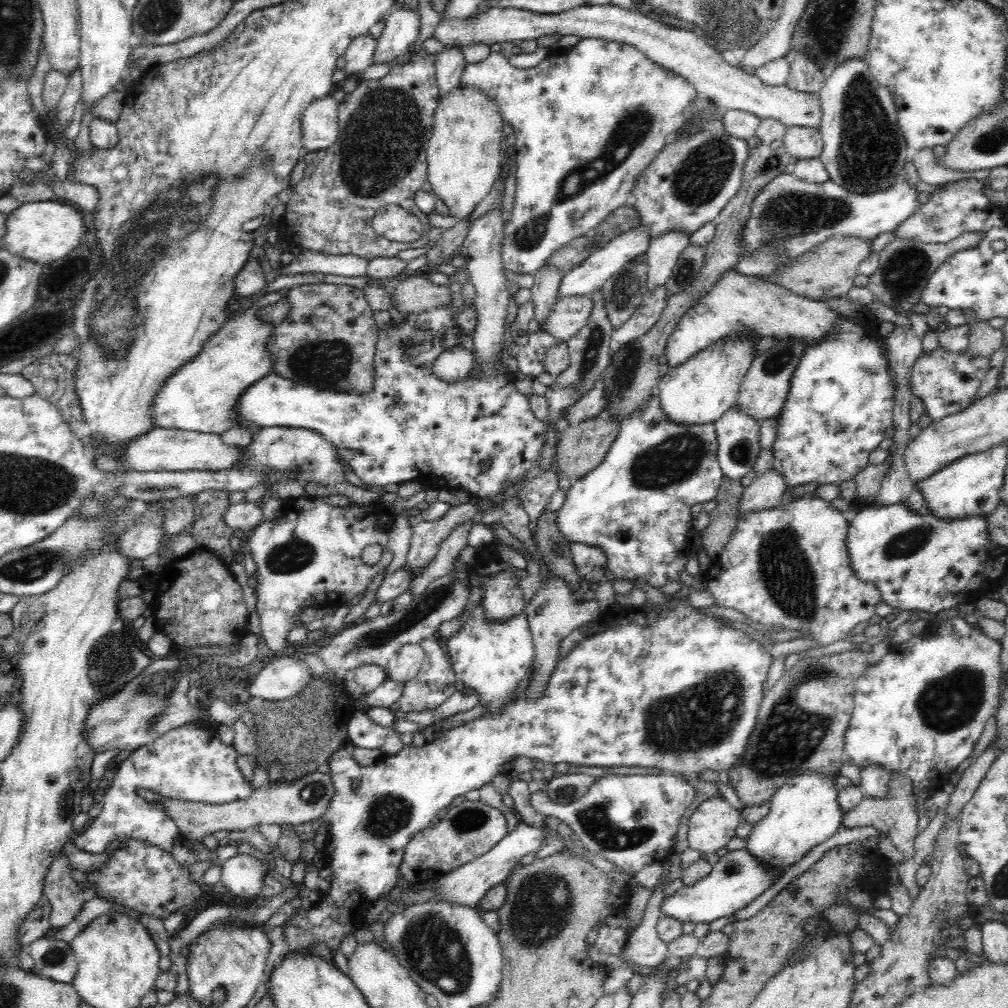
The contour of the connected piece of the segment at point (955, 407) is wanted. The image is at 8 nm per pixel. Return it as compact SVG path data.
M940 346L934 352L922 352L912 364L910 372L912 398L922 399L924 412L932 418L932 421L962 412L972 404L971 400L986 376L986 371L992 368L989 359L990 357L985 356L971 356L967 349L960 352L946 352Z

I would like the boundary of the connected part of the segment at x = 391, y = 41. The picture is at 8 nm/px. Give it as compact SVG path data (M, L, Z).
M394 8L386 17L386 26L376 39L373 63L395 63L395 59L409 50L419 35L421 16L416 10Z

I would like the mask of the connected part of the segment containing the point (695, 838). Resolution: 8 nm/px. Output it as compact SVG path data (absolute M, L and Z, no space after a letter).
M714 795L695 809L689 817L689 847L700 854L712 854L725 847L740 824L741 812L722 797Z

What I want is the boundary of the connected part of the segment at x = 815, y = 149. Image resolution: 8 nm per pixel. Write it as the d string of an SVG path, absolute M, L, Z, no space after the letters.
M788 127L783 143L789 156L797 159L818 158L822 154L822 135L816 128Z

